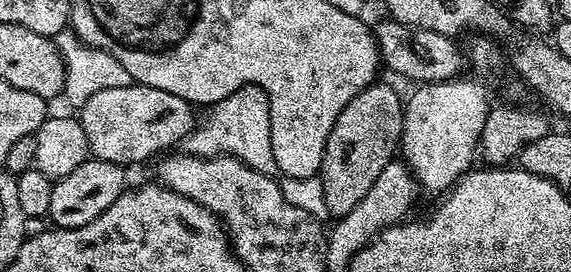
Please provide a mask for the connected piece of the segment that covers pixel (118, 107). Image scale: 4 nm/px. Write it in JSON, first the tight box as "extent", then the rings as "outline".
{"extent":[79,82,195,166],"outline":[[[130,82],[127,86],[115,86],[111,90],[93,92],[91,98],[87,98],[87,102],[80,105],[79,119],[83,126],[83,134],[87,134],[87,146],[89,147],[92,159],[102,160],[103,162],[115,162],[122,166],[130,166],[129,164],[141,164],[144,160],[151,159],[156,152],[162,151],[161,153],[164,153],[166,150],[169,150],[164,150],[164,148],[169,148],[172,144],[180,145],[182,141],[184,141],[187,133],[192,132],[195,127],[195,115],[193,116],[193,112],[195,112],[194,105],[187,103],[183,98],[175,98],[175,94],[167,94],[167,90],[155,90],[154,88],[149,88],[145,84]]]}

